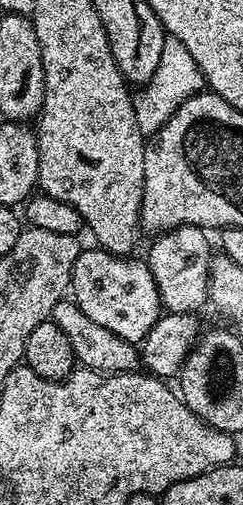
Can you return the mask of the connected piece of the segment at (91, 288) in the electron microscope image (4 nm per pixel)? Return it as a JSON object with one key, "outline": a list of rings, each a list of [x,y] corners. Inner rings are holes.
{"outline":[[[83,249],[72,268],[70,290],[72,301],[100,328],[108,328],[116,336],[138,344],[159,320],[163,313],[162,301],[156,282],[145,261],[137,262],[134,256],[110,254],[107,250]]]}

